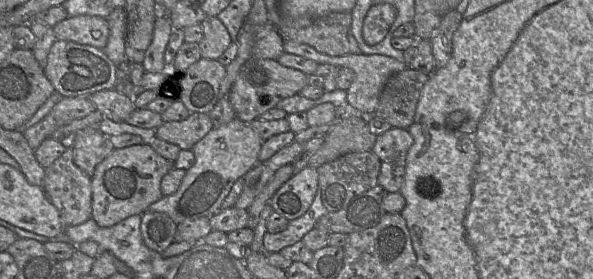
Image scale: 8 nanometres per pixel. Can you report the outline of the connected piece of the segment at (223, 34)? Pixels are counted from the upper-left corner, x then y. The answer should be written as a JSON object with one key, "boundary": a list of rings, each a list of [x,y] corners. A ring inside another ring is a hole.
{"boundary":[[[210,16],[201,22],[203,39],[198,43],[201,57],[204,59],[218,59],[232,43],[232,38],[221,20],[217,16]]]}

